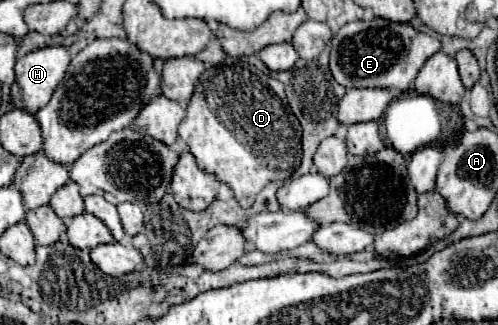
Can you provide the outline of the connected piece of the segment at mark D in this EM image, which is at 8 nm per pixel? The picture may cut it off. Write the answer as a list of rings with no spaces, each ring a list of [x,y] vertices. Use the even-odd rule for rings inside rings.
[[[232,62],[232,64],[218,64],[208,66],[200,80],[196,82],[196,92],[188,102],[186,118],[180,122],[178,128],[180,138],[188,144],[190,152],[194,154],[198,166],[202,166],[206,172],[212,172],[228,184],[234,190],[236,200],[242,208],[250,208],[254,204],[256,194],[268,184],[268,182],[280,182],[294,174],[294,170],[300,166],[302,148],[300,148],[300,122],[292,114],[286,96],[284,86],[258,70],[256,66],[248,62]]]

